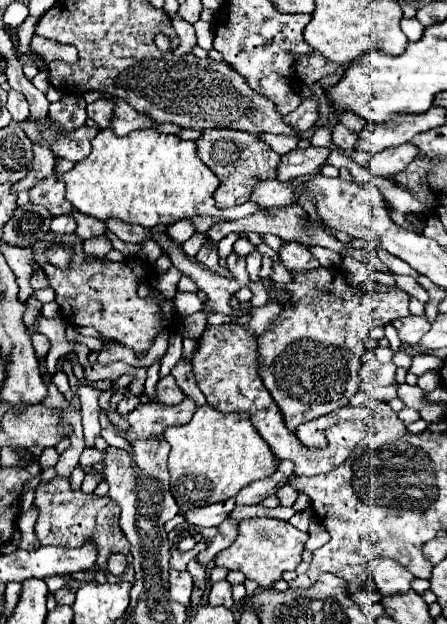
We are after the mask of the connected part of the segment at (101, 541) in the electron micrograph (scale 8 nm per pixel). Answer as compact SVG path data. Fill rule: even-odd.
M55 477L49 483L39 483L35 493L35 503L39 509L39 517L35 523L35 535L41 541L41 545L61 545L61 547L81 547L87 539L93 539L99 549L97 565L101 571L105 571L109 583L127 581L133 583L133 565L129 557L129 541L125 539L121 527L119 527L119 505L111 503L109 497L95 497L85 495L83 491L71 491L69 481L63 477ZM121 553L127 557L127 567L121 575L111 575L107 571L107 561L111 555Z

